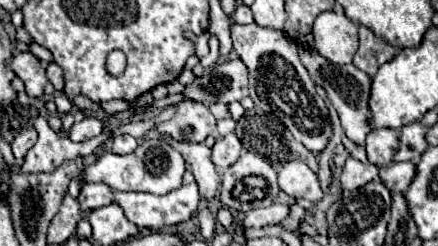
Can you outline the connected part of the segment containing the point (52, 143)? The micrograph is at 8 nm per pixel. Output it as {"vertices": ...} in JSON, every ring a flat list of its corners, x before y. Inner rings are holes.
{"vertices":[[43,116,33,122,33,128,37,130,39,138,35,146,25,154,21,172,53,172,65,160,93,154,105,142,105,136,95,136,95,140,75,144,69,138,63,138,55,130,51,130]]}

